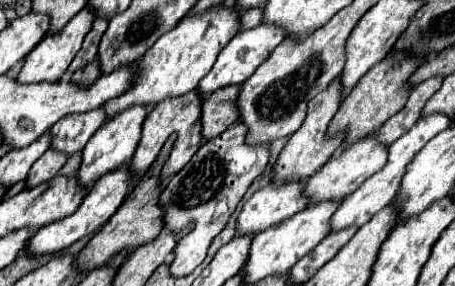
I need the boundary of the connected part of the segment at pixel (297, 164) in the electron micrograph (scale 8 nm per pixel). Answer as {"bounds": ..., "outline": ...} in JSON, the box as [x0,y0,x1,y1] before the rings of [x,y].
{"bounds":[273,79,343,181],"outline":[[[337,79],[333,81],[333,85],[329,85],[329,89],[325,89],[321,95],[313,97],[313,101],[309,101],[309,111],[307,111],[307,119],[305,123],[291,135],[289,143],[283,147],[277,163],[275,163],[275,175],[273,179],[281,181],[289,181],[289,179],[309,179],[313,173],[317,173],[325,161],[329,161],[335,151],[341,147],[341,137],[333,137],[333,141],[325,141],[325,129],[329,127],[331,117],[337,113],[339,105],[341,105],[343,97],[341,97],[341,85],[337,85]]]}

